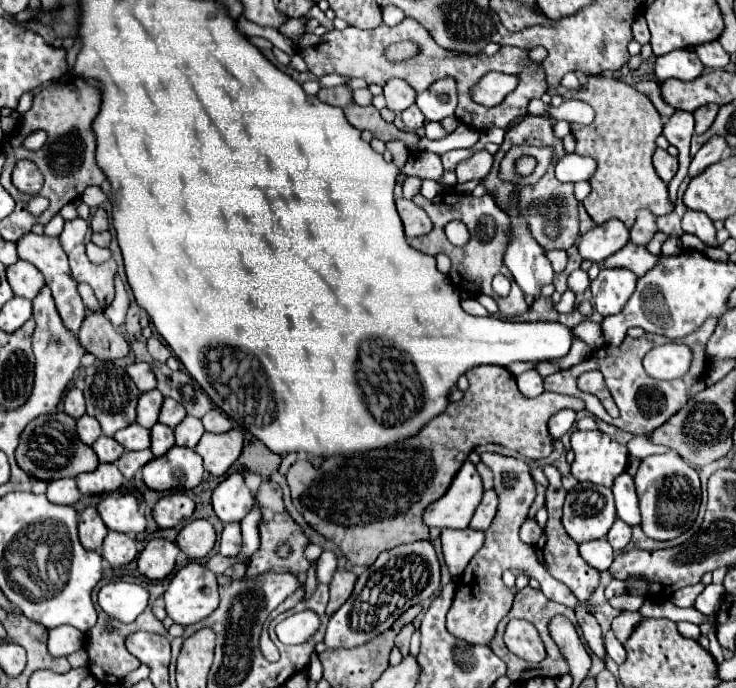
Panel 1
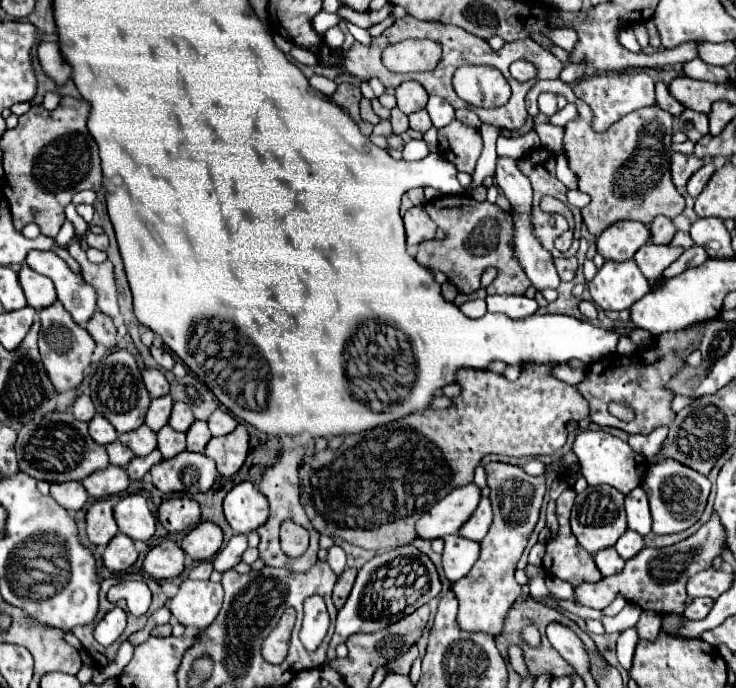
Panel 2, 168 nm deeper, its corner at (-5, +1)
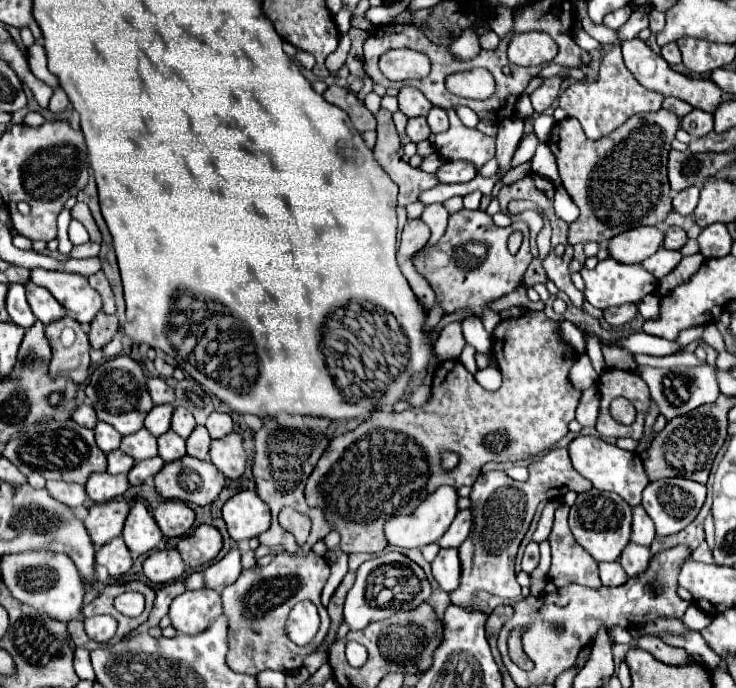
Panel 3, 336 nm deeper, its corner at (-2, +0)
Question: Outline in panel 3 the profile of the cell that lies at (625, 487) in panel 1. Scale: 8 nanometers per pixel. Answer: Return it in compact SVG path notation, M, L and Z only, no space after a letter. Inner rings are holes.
M635 506L633 508L633 534L631 534L631 542L641 544L641 546L651 546L655 538L655 526L651 522L651 518L647 518L647 512L643 510L643 506Z

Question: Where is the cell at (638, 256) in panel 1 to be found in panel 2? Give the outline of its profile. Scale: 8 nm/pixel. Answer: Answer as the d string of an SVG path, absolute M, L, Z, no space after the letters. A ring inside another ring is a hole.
M646 243L644 247L640 247L634 255L634 261L638 263L642 275L652 283L656 279L662 277L664 269L676 261L680 255L684 253L682 247L670 247L670 245L654 245L654 243Z

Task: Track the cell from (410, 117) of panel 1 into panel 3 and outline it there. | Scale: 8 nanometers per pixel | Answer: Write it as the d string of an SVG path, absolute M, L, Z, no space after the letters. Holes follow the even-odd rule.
M409 118L407 122L407 136L411 142L423 142L423 140L429 140L431 138L431 130L425 122L425 118Z

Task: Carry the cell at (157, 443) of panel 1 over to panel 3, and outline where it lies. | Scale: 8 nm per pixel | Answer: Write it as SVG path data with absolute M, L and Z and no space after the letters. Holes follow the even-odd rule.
M173 430L165 432L163 436L159 436L159 456L165 462L173 462L185 456L185 440L181 436L177 436Z

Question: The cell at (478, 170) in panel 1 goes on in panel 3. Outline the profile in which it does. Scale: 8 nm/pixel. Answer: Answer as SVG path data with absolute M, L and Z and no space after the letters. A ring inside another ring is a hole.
M455 108L447 110L451 128L435 136L435 150L447 160L469 160L483 166L495 156L495 140L479 130L467 128Z

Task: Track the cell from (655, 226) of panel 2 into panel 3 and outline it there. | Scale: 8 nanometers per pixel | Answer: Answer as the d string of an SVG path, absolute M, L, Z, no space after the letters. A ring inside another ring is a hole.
M669 226L665 232L665 248L667 250L681 250L687 244L687 234L685 230L677 228L677 226ZM683 234L683 238L681 238Z

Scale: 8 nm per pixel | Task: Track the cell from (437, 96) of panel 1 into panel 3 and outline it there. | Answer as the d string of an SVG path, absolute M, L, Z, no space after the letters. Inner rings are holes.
M433 108L427 116L427 124L429 124L433 134L439 134L439 132L445 132L449 128L449 118L447 118L443 108Z

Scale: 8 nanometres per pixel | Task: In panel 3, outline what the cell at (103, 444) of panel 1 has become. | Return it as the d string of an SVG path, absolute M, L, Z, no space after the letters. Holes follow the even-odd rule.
M113 450L111 454L107 454L107 460L109 460L107 472L111 472L111 474L127 474L135 464L135 460L131 456L123 454L121 450Z

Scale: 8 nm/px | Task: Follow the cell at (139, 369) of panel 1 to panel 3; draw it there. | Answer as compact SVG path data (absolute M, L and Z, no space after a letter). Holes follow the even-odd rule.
M151 378L147 382L147 388L149 388L149 394L151 394L155 406L159 406L159 404L173 404L175 402L175 392L173 392L171 386L165 384L163 378Z

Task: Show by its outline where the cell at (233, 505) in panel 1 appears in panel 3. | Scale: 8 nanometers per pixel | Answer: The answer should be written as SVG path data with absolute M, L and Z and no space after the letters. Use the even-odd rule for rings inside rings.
M243 490L225 502L223 520L233 540L249 540L269 530L271 512L253 490Z

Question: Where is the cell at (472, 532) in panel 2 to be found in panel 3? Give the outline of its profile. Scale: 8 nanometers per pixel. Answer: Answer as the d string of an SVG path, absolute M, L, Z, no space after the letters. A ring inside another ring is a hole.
M467 508L467 510L461 510L461 512L455 516L453 524L451 524L449 530L437 540L437 544L439 544L441 548L459 548L459 546L463 544L463 540L467 538L469 530L471 530L471 510Z

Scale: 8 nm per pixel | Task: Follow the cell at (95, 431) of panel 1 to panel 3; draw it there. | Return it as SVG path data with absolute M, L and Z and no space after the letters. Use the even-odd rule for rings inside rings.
M99 422L97 428L95 428L97 446L99 446L105 454L109 454L111 450L117 450L119 444L121 444L121 438L123 438L123 436L121 436L115 428L111 428L109 424L105 424L105 422Z

